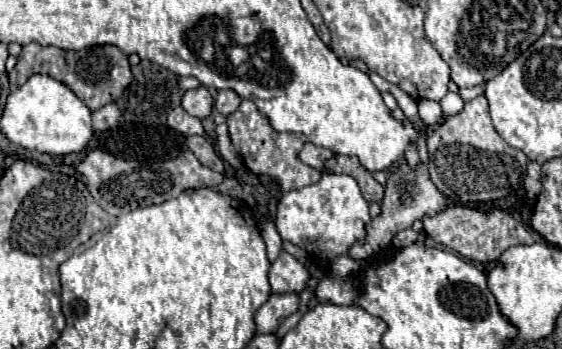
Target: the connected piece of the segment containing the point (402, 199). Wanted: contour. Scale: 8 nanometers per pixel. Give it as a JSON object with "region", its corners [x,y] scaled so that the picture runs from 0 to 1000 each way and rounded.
{"region":[[[714,467],[714,479],[699,479],[699,490],[692,490],[689,530],[685,530],[685,564],[678,587],[681,605],[674,622],[660,628],[657,645],[649,645],[649,685],[621,708],[621,736],[632,748],[660,742],[667,725],[674,725],[696,696],[703,668],[728,656],[735,633],[756,616],[774,616],[778,605],[785,605],[785,593],[795,593],[795,570],[792,559],[785,559],[785,547],[778,547],[770,519],[763,513],[760,473],[746,473],[742,484],[731,484],[724,467]]]}

